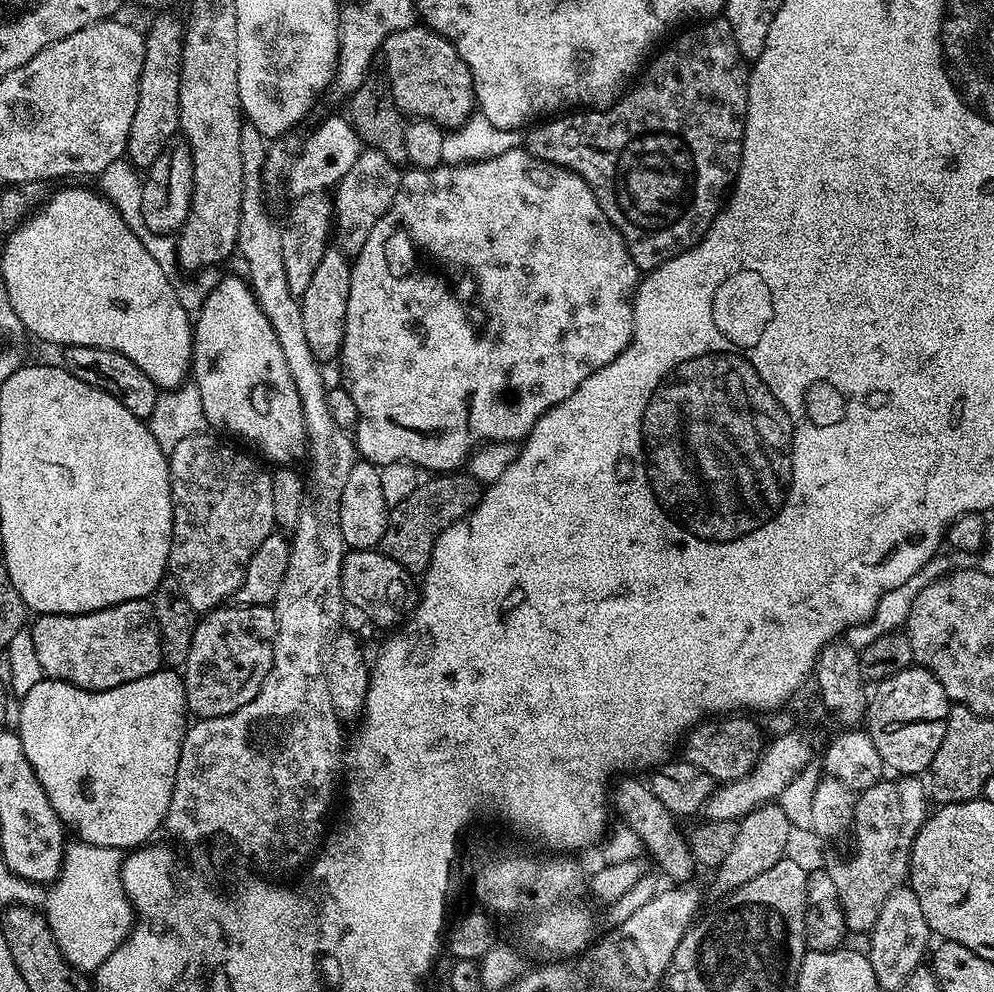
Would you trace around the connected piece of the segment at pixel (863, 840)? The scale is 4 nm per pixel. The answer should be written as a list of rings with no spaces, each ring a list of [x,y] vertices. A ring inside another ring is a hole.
[[[900,774],[892,778],[896,780],[888,779],[880,779],[857,795],[856,813],[852,815],[854,827],[850,832],[856,843],[852,848],[852,860],[836,860],[827,865],[830,878],[834,878],[834,887],[838,890],[845,926],[852,934],[870,933],[883,903],[895,888],[908,880],[912,843],[930,815],[930,792],[919,775]]]

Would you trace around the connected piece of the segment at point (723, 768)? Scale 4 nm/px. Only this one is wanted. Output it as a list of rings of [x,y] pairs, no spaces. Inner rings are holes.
[[[743,715],[709,718],[697,724],[683,737],[683,759],[698,766],[698,770],[706,770],[706,774],[710,774],[716,782],[738,780],[750,774],[761,756],[760,728],[754,721],[743,720],[740,716]]]

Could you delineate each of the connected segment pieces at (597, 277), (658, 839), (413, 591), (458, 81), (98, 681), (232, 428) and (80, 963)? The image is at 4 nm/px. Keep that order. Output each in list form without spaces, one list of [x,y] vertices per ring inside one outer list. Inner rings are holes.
[[[523,147],[507,150],[506,153],[490,157],[488,160],[470,161],[467,164],[443,163],[438,168],[417,168],[405,171],[400,178],[398,194],[394,194],[394,202],[390,202],[390,210],[386,210],[386,214],[382,214],[382,218],[378,218],[374,230],[370,230],[370,238],[366,238],[366,246],[362,246],[362,250],[351,261],[351,265],[350,302],[346,306],[344,341],[340,347],[338,365],[340,364],[341,370],[344,371],[342,387],[349,392],[350,397],[354,400],[354,405],[357,406],[357,424],[354,429],[356,451],[363,459],[377,466],[406,462],[416,465],[417,469],[420,470],[429,468],[427,471],[432,474],[448,474],[459,469],[475,449],[489,442],[523,441],[529,430],[538,422],[538,418],[542,418],[551,408],[558,406],[558,402],[570,398],[570,394],[574,394],[574,390],[578,390],[578,386],[582,386],[582,382],[586,382],[586,378],[590,378],[590,374],[594,374],[602,366],[614,362],[614,358],[618,358],[618,354],[622,354],[628,349],[628,344],[632,341],[632,327],[634,326],[632,302],[636,286],[642,279],[641,269],[636,267],[634,258],[628,253],[628,243],[598,206],[596,195],[592,193],[592,187],[577,172],[572,172],[569,168],[559,168],[557,164],[534,158]]]
[[[620,778],[615,781],[610,792],[610,800],[614,805],[614,812],[621,816],[623,823],[634,834],[638,834],[643,851],[652,855],[652,860],[669,876],[672,882],[688,882],[693,879],[692,868],[694,861],[692,851],[688,848],[688,841],[685,833],[680,833],[677,817],[672,815],[658,798],[654,798],[651,787],[644,784],[640,778]],[[616,804],[616,808],[615,808]]]
[[[354,548],[344,553],[340,563],[340,581],[345,605],[357,608],[364,616],[380,624],[396,626],[418,604],[418,584],[413,573],[407,572],[394,558],[376,548]]]
[[[427,26],[398,30],[384,40],[383,71],[394,102],[405,117],[429,120],[445,130],[460,128],[473,115],[476,87],[467,62],[444,36]]]
[[[147,599],[122,602],[97,612],[80,612],[77,616],[40,614],[35,619],[30,631],[45,677],[102,694],[107,688],[120,688],[126,682],[161,671],[159,626]]]
[[[247,279],[215,281],[194,322],[190,376],[202,396],[207,423],[212,426],[224,424],[226,431],[260,448],[259,455],[265,461],[273,460],[273,465],[288,466],[293,463],[292,459],[303,461],[308,435],[302,402],[296,399],[294,378],[290,378],[286,370],[286,357],[280,353],[278,338],[273,336],[270,322],[264,319],[262,310],[257,306],[256,295],[250,290]]]
[[[75,843],[65,847],[64,864],[60,867],[59,876],[51,881],[47,889],[48,901],[42,908],[60,953],[73,968],[92,974],[132,932],[134,909],[120,877],[121,849]]]

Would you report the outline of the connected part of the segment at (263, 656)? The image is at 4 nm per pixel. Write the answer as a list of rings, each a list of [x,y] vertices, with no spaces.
[[[232,602],[227,606],[213,608],[211,612],[201,615],[196,621],[189,656],[182,667],[184,693],[189,713],[193,717],[205,720],[234,714],[242,706],[246,706],[246,702],[250,702],[256,697],[270,670],[274,658],[275,641],[276,614],[269,605],[254,606],[253,604]]]

